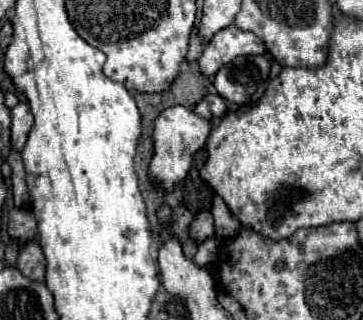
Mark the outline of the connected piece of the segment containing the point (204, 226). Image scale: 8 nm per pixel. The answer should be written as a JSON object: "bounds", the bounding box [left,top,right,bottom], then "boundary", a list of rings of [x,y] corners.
{"bounds":[191,212,213,242],"boundary":[[[201,212],[195,216],[195,222],[191,224],[191,234],[197,238],[197,242],[203,242],[205,238],[213,238],[213,216],[211,212]]]}

